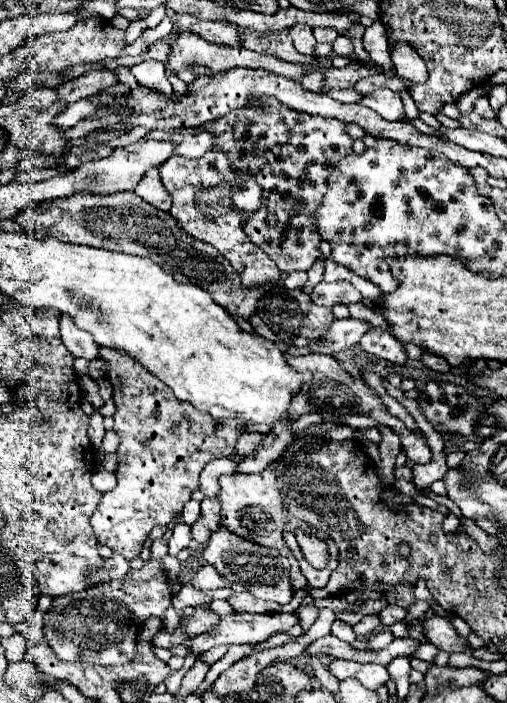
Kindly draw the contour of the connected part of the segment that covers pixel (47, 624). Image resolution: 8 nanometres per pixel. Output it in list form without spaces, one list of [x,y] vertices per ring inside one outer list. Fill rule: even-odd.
[[[158,538],[150,546],[152,556],[140,570],[130,570],[122,580],[110,580],[96,584],[80,594],[58,596],[52,600],[50,610],[44,614],[44,636],[58,660],[80,660],[86,664],[124,666],[136,656],[138,632],[150,616],[164,618],[164,612],[172,606],[172,590],[162,568],[162,558],[168,554],[168,544]]]

